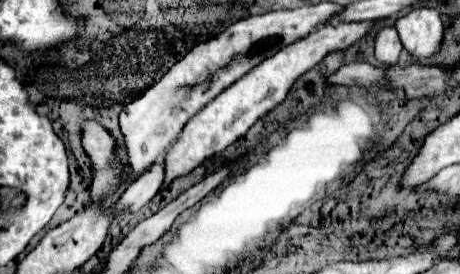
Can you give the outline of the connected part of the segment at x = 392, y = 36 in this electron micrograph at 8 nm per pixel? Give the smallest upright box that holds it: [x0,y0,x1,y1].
[374,27,402,65]

